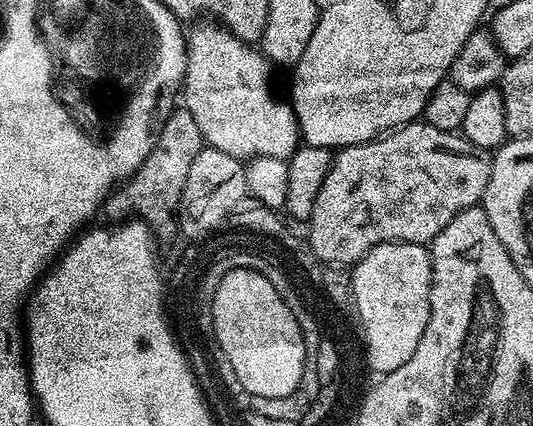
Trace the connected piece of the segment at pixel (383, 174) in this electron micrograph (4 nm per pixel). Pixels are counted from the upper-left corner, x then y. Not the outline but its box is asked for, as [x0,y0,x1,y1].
[307,121,493,265]

